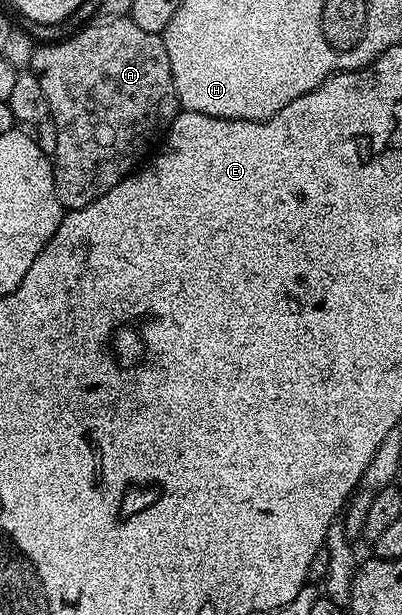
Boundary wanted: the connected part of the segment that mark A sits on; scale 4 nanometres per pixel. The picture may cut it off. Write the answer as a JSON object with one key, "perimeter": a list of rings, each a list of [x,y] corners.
{"perimeter":[[[131,17],[99,22],[94,24],[93,27],[82,28],[77,35],[72,35],[69,39],[62,40],[61,43],[48,43],[45,47],[38,48],[33,53],[32,64],[30,64],[32,74],[38,77],[38,85],[42,85],[42,93],[46,93],[49,116],[54,125],[57,126],[57,151],[55,155],[51,156],[52,176],[54,177],[56,196],[61,208],[68,211],[77,211],[94,201],[98,201],[98,197],[102,197],[102,193],[110,193],[110,189],[114,189],[114,185],[118,185],[118,181],[122,181],[137,170],[149,158],[150,150],[148,151],[148,147],[153,146],[152,148],[155,148],[163,140],[164,136],[168,134],[168,126],[176,120],[177,115],[182,110],[180,99],[176,95],[174,73],[163,38],[154,33],[146,33],[146,29],[138,29],[138,25],[134,25]]]}

